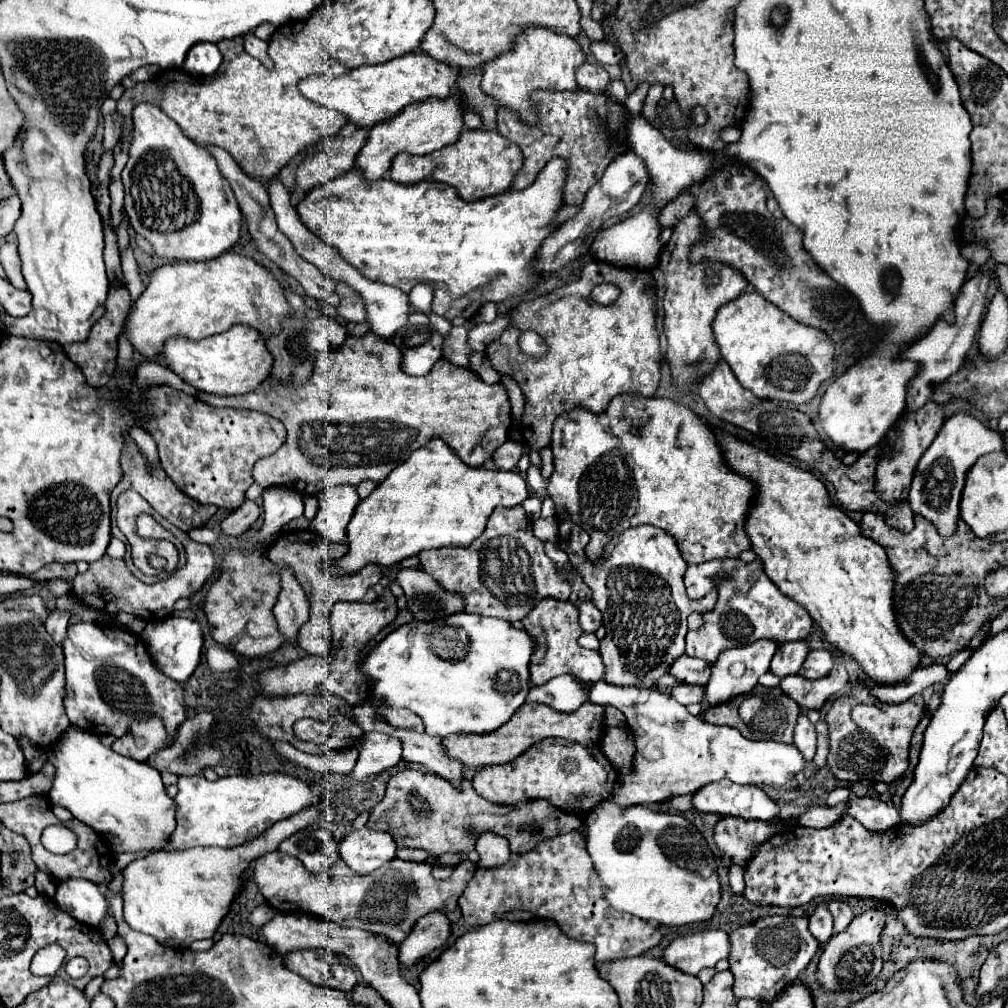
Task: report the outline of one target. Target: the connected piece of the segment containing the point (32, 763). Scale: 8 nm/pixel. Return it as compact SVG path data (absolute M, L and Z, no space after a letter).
M21 737L18 744L22 749L26 765L31 773L37 773L47 761L47 755L43 750L37 749L26 739Z

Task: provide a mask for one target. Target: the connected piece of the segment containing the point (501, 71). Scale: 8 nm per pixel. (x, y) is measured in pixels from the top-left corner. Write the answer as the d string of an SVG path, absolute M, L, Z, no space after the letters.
M528 27L520 31L520 35L514 41L514 47L508 49L508 53L502 53L500 57L484 65L482 91L498 99L502 105L516 109L524 121L534 123L536 109L530 103L530 93L536 89L554 89L554 91L578 89L574 71L584 61L586 57L582 55L578 43L572 37L558 35L542 27Z

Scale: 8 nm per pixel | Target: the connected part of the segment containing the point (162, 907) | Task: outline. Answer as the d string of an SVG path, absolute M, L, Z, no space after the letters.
M332 805L320 809L304 809L294 817L282 819L266 829L254 841L236 849L216 847L194 847L186 851L152 851L142 859L134 859L122 871L122 901L126 923L142 933L152 935L158 943L168 947L188 947L192 941L210 939L218 929L220 921L230 911L232 901L238 897L244 885L248 865L276 851L278 845L298 829L316 825L318 821L334 821L336 813Z

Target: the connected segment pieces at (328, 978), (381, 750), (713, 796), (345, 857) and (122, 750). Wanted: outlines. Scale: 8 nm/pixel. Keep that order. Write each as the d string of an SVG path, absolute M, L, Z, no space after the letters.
M326 949L292 951L284 955L284 965L314 985L346 993L356 985L354 969L350 965L344 965L338 955L328 953Z
M366 733L358 741L358 763L351 776L358 781L378 775L386 769L392 769L402 757L402 745L398 739L392 739L382 733Z
M718 781L694 793L694 809L714 815L732 815L742 819L758 819L764 823L784 821L780 807L760 787Z
M368 827L352 829L338 847L340 859L358 873L368 873L396 857L396 843L390 833Z
M146 717L132 723L130 731L112 743L112 751L136 761L146 761L152 753L172 745L174 739L174 735L168 737L168 731L160 717Z

